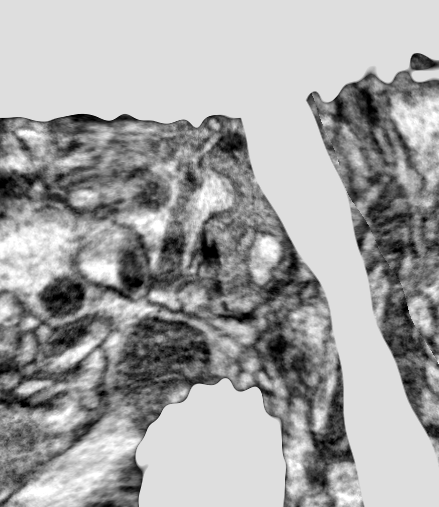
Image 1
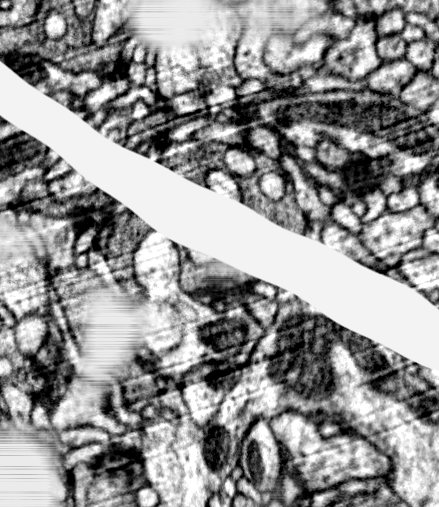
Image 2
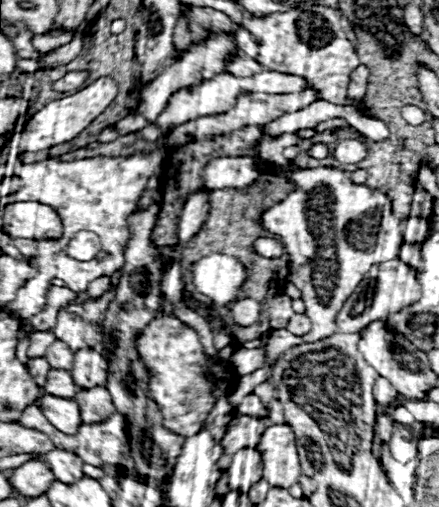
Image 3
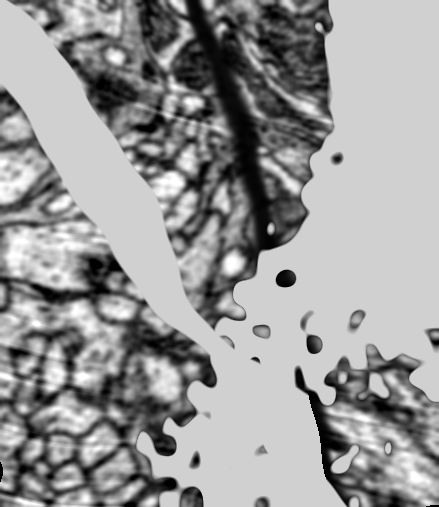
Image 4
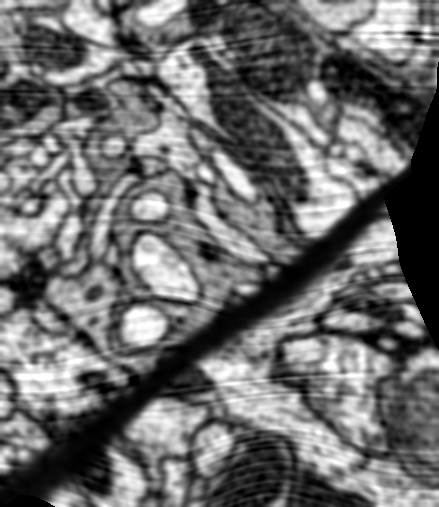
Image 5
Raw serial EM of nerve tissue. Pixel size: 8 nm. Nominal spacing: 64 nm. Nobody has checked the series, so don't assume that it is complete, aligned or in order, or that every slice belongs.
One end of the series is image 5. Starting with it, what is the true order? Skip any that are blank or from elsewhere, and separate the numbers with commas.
5, 4, 2, 1, 3

